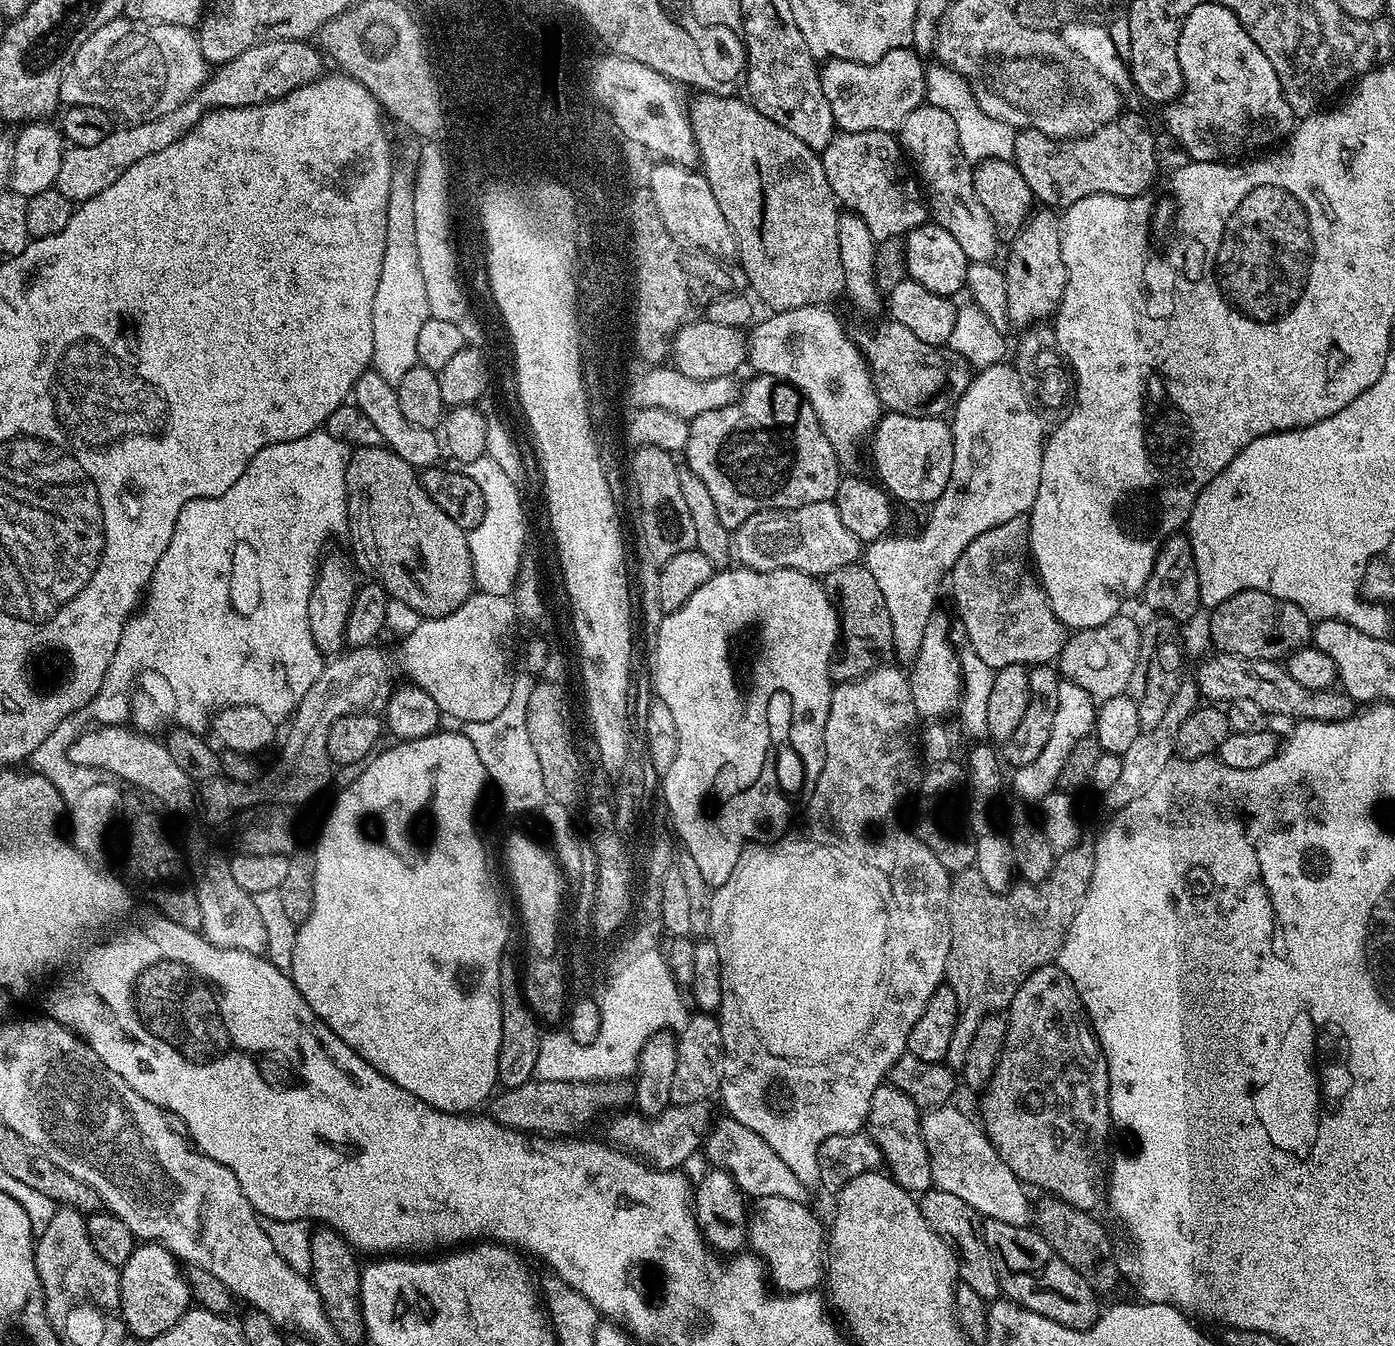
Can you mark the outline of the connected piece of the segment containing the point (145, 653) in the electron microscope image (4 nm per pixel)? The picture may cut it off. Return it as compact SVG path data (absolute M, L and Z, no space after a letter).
M315 430L308 436L302 436L297 440L270 444L253 457L248 468L238 478L233 487L222 496L208 496L186 502L178 514L178 522L174 522L174 534L170 538L170 546L158 558L158 566L154 570L152 580L146 589L146 599L142 607L135 614L129 616L128 625L124 627L124 633L120 639L118 650L108 667L106 678L101 688L108 692L116 692L120 696L120 704L116 704L116 712L130 712L130 701L133 699L132 679L139 672L153 672L164 679L172 700L176 703L176 724L187 725L187 720L196 720L200 728L207 729L217 709L225 705L245 704L258 707L259 710L271 718L278 716L291 717L296 709L307 701L307 690L314 682L318 681L326 663L326 656L318 650L314 642L314 634L310 634L310 618L308 607L310 606L310 594L316 581L316 573L320 566L322 553L325 551L324 543L331 538L332 532L345 527L348 519L348 491L346 490L346 470L350 455L349 445L343 444L338 438L334 438L329 432Z

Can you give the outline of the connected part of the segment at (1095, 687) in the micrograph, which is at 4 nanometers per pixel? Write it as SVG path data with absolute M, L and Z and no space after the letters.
M1124 615L1112 616L1110 622L1102 622L1102 626L1073 631L1065 639L1058 657L1059 675L1074 682L1074 686L1082 686L1082 690L1086 690L1086 694L1097 702L1118 698L1129 691L1131 674L1140 650L1141 625Z

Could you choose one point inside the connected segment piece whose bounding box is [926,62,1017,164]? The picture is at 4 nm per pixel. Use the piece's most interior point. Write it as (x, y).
(981, 138)

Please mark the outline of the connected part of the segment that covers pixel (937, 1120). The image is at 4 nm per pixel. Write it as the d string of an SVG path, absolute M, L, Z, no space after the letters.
M952 1107L929 1108L920 1118L920 1129L926 1142L933 1185L946 1190L946 1194L955 1194L957 1198L962 1198L962 1202L969 1204L981 1217L989 1216L990 1219L997 1220L1000 1224L1022 1227L1028 1219L1031 1221L1034 1216L1033 1205L1031 1203L1028 1205L1028 1196L1024 1193L1025 1185L1014 1174L1014 1170L1010 1170L1006 1162L1002 1162L998 1150L994 1150L983 1127L973 1117L972 1121L966 1113L959 1112L958 1109Z

